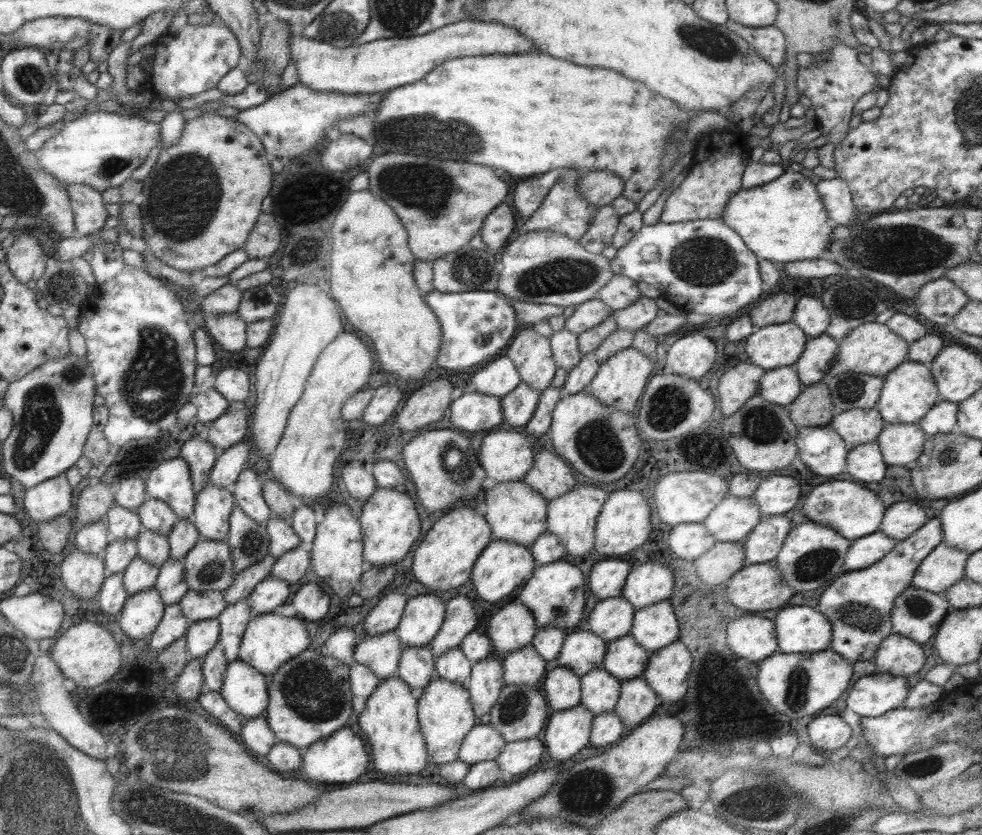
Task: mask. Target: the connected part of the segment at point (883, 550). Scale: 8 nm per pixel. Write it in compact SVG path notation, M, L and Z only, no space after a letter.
M878 530L853 540L845 558L847 571L865 569L886 556L896 546L897 540Z

